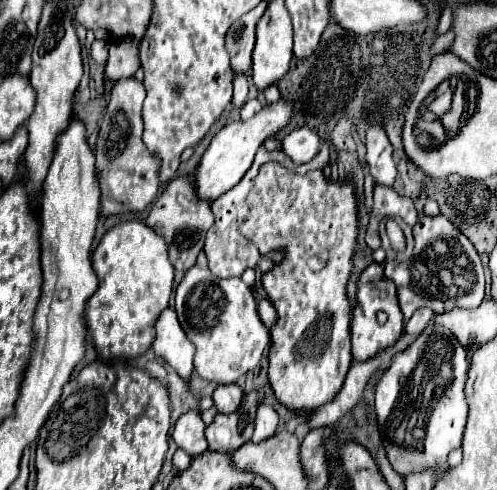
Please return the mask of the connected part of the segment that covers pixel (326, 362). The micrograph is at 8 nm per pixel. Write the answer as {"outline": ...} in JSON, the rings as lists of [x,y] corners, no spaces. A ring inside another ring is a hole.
{"outline":[[[266,164],[252,192],[248,194],[244,206],[238,212],[238,230],[252,242],[260,254],[274,250],[282,252],[282,262],[262,276],[262,288],[268,294],[270,302],[276,308],[278,320],[270,328],[270,386],[276,398],[290,410],[314,410],[330,402],[352,364],[350,354],[350,300],[346,286],[352,274],[352,258],[358,246],[358,198],[350,184],[352,176],[346,182],[336,182],[324,177],[321,170],[310,171],[303,176],[287,176],[287,169],[279,164]]]}

